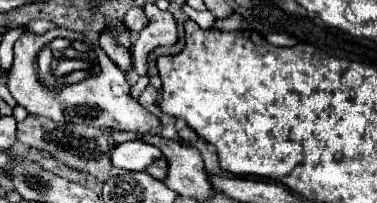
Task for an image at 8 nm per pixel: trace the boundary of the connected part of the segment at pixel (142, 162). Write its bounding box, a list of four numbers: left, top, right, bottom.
[111,140,161,172]

